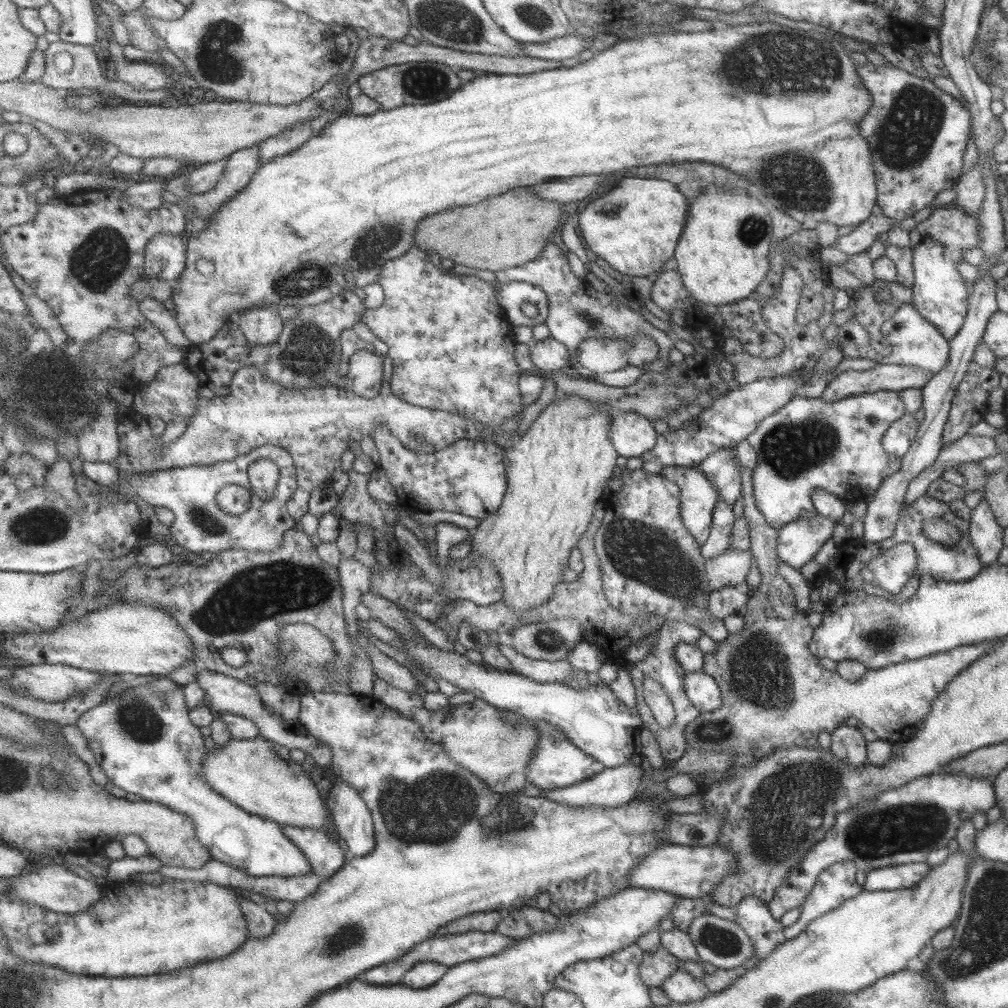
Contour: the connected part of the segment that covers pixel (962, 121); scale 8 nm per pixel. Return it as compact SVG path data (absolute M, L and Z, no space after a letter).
M870 62L860 64L858 76L873 96L872 107L860 121L860 134L868 140L872 150L878 204L884 216L901 221L928 207L942 190L952 189L963 174L963 154L970 140L971 112L960 100L943 92L931 81L918 78L917 74L910 74L892 63L884 66Z

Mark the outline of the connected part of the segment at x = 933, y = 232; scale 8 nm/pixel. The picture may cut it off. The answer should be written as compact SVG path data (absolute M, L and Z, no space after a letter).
M952 202L947 207L932 211L927 219L917 224L916 229L920 232L921 239L912 247L915 280L911 287L911 304L940 335L950 341L964 325L969 308L969 293L957 266L964 261L964 250L972 249L980 243L980 218L970 216L964 208Z

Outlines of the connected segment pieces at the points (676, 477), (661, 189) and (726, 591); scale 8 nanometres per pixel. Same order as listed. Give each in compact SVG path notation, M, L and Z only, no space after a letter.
M667 466L662 469L661 475L678 485L678 488L681 490L680 510L684 528L696 538L698 544L704 544L711 531L714 507L721 500L718 490L712 486L712 482L706 478L706 474L697 467Z
M624 177L620 180L618 186L606 190L606 193L603 196L598 196L596 199L592 200L586 204L584 212L581 212L580 216L580 230L587 242L588 249L591 249L600 259L604 259L614 270L619 273L628 275L629 277L635 278L636 276L648 276L651 272L656 272L658 270L664 269L664 264L674 256L676 250L676 244L680 240L680 235L682 230L684 230L684 224L686 224L686 218L688 218L688 208L690 208L689 199L686 198L684 193L681 193L675 184L667 180L660 179L650 179L650 178L638 178L638 177Z
M722 586L722 588L710 592L708 608L710 608L712 616L716 616L718 620L723 621L728 614L741 612L746 606L748 598L746 588Z

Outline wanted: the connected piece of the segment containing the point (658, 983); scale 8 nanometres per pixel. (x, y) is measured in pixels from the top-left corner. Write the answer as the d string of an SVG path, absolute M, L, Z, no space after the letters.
M663 946L656 951L644 955L644 960L639 964L639 972L644 984L649 988L661 987L664 980L680 967L681 960L670 954Z

